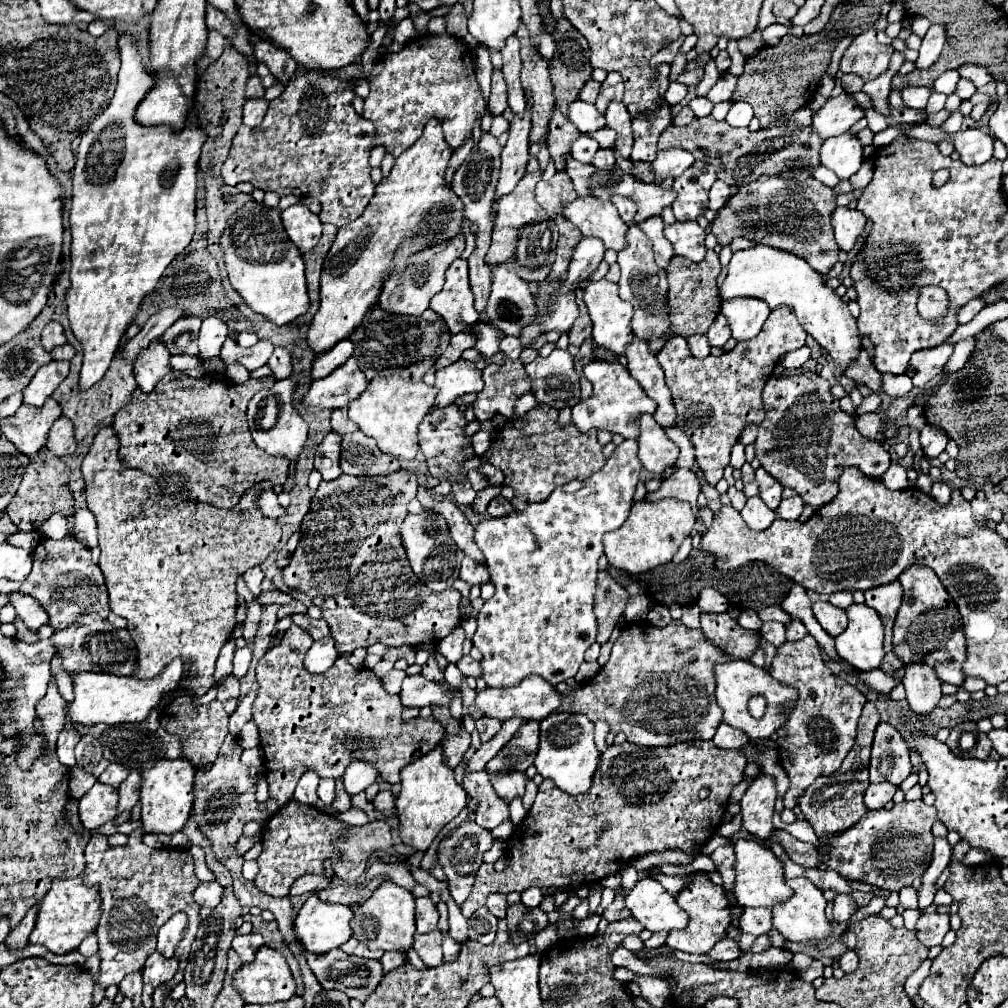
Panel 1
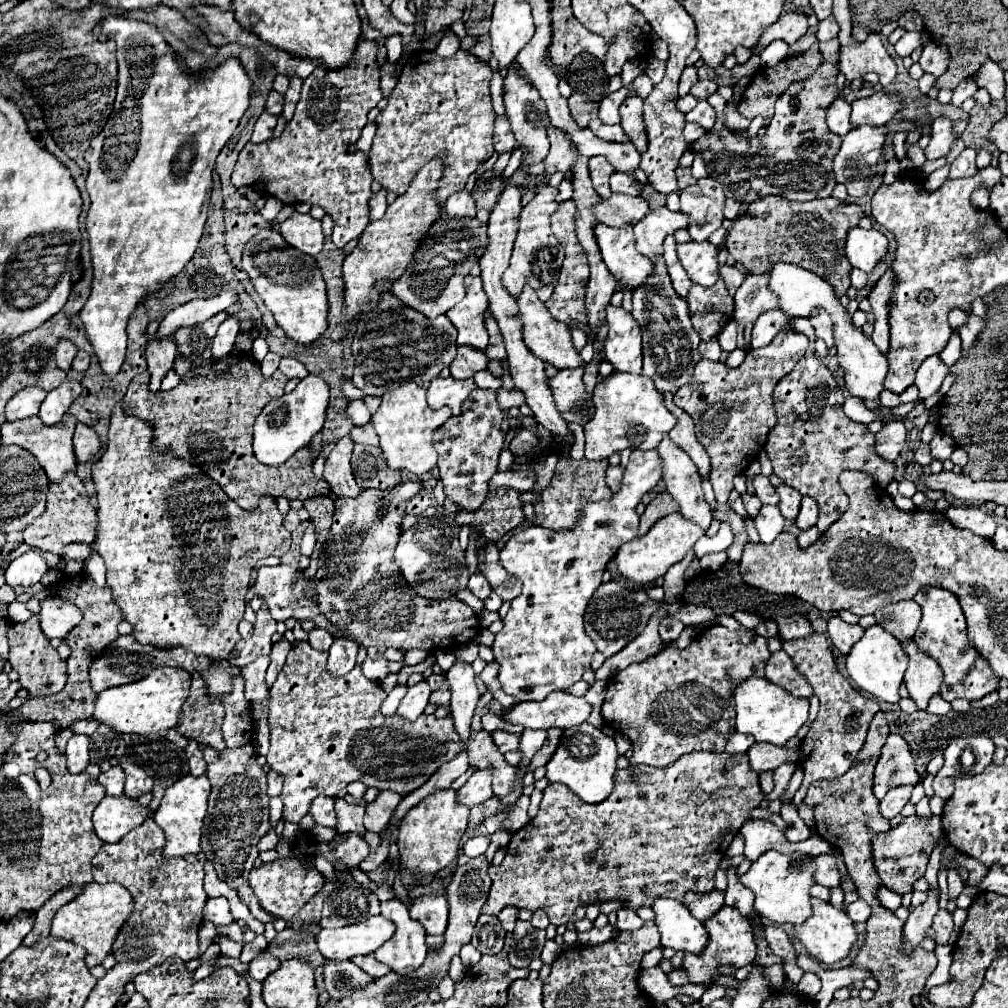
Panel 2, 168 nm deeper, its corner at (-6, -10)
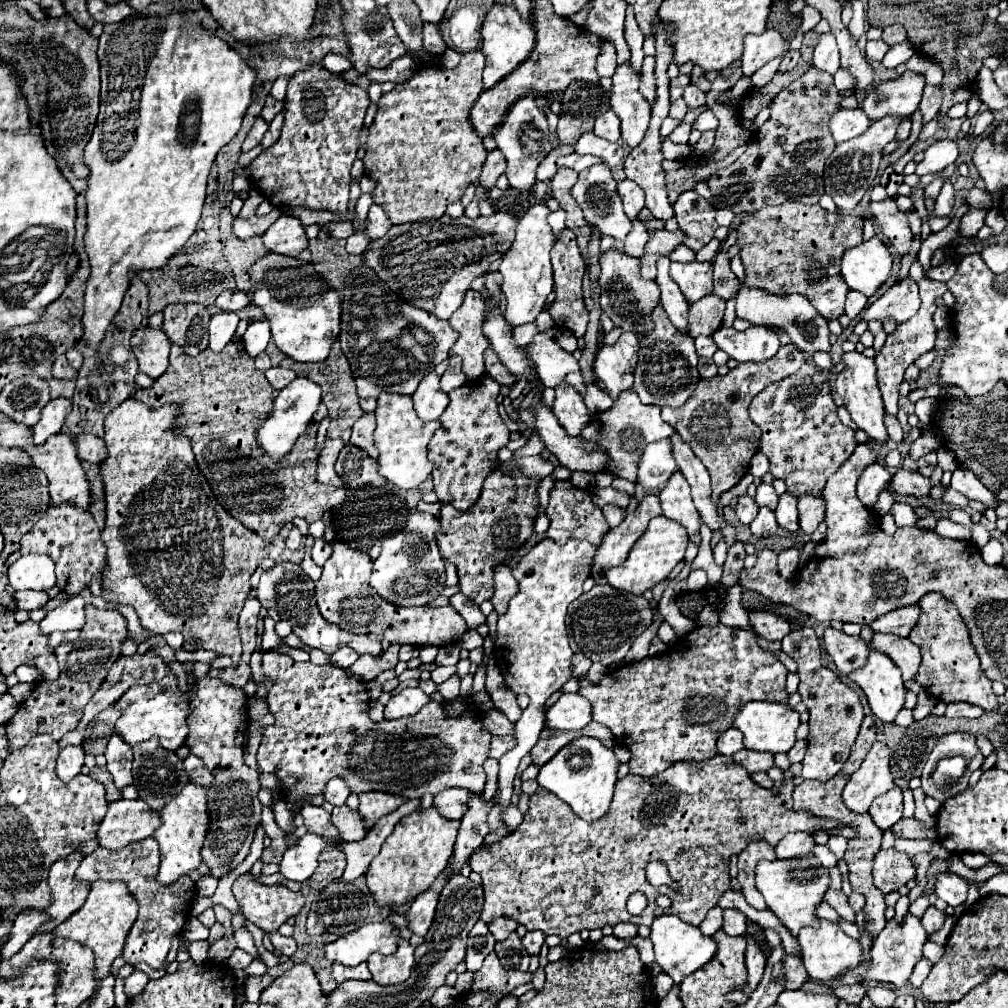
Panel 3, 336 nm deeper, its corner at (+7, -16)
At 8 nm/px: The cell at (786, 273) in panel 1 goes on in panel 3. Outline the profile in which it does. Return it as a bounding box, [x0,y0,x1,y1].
[836,352,888,444]

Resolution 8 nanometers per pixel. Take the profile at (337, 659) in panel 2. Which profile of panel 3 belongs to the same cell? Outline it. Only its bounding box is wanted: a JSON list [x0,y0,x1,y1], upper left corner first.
[330,648,360,668]

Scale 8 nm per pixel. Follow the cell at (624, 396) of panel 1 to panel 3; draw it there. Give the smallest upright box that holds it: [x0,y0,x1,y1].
[580,390,674,482]

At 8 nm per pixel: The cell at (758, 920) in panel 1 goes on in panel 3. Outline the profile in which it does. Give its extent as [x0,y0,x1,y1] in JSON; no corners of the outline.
[786,956,810,990]

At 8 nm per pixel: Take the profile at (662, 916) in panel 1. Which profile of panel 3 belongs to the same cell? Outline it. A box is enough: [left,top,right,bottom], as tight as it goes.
[650,914,716,986]

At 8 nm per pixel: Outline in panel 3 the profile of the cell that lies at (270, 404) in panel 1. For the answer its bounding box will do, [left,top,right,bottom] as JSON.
[258,378,320,460]

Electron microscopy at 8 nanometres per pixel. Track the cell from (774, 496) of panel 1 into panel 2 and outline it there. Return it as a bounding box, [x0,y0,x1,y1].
[775,484,801,520]

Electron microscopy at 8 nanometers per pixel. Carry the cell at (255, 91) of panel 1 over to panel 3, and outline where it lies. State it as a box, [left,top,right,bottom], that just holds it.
[262,96,284,122]

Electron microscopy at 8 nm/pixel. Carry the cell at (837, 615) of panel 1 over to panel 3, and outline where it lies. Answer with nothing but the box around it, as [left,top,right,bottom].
[824,628,868,674]

